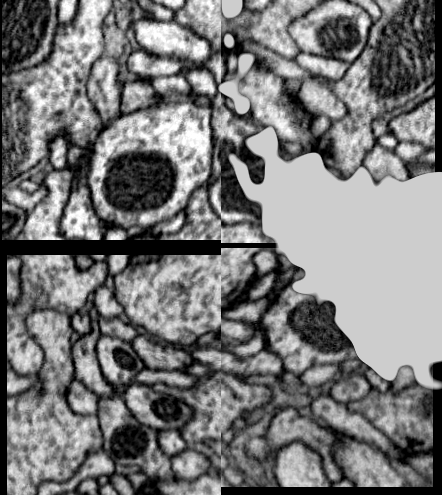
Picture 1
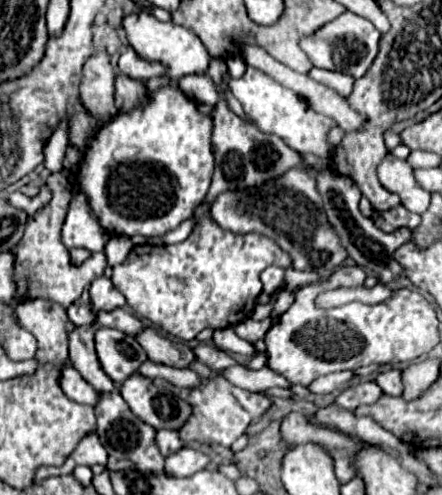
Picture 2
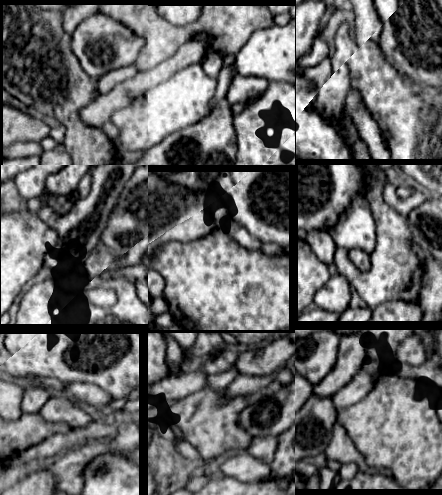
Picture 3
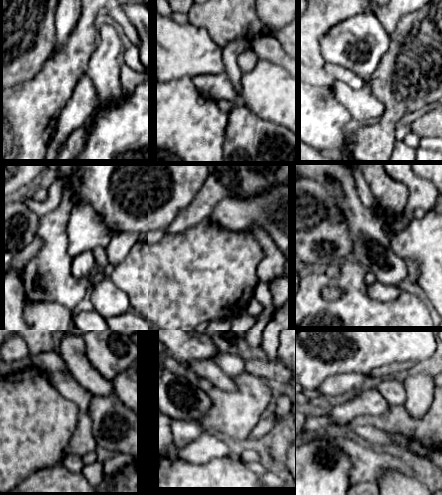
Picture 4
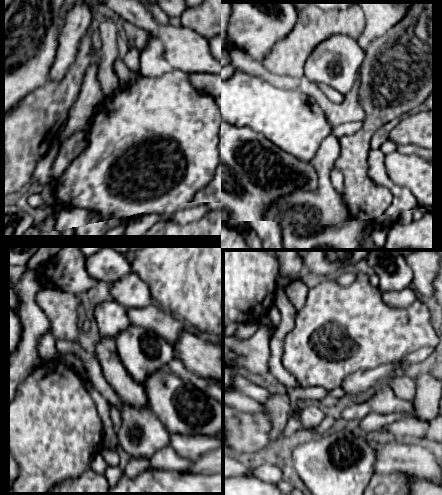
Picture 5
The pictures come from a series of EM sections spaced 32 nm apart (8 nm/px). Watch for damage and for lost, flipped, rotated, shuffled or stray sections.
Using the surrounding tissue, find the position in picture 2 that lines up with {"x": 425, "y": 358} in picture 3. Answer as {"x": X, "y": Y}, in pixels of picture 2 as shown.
{"x": 9, "y": 353}

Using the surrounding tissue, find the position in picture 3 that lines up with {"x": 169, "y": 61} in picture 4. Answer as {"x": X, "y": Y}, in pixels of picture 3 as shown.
{"x": 289, "y": 64}

